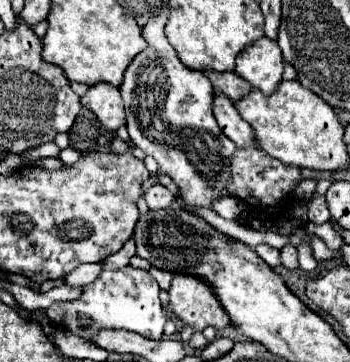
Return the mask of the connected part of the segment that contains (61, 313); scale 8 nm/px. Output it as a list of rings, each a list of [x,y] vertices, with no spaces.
[[[125,266],[119,270],[103,270],[99,278],[85,286],[85,292],[75,302],[55,302],[49,306],[47,316],[55,324],[63,324],[73,334],[89,340],[93,334],[93,328],[81,330],[77,328],[79,318],[93,318],[97,324],[103,324],[105,328],[123,328],[137,332],[149,340],[161,340],[163,338],[163,326],[167,322],[165,314],[161,312],[159,302],[159,284],[147,270],[139,270],[133,266]]]

